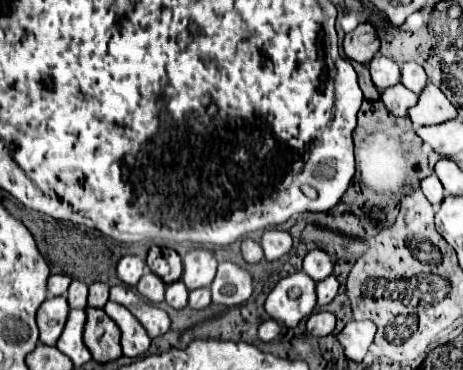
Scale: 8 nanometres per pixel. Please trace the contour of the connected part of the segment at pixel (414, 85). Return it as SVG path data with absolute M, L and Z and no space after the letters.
M404 63L400 69L402 69L402 83L404 83L410 91L414 91L416 95L422 93L422 89L424 89L424 85L426 85L426 81L428 81L424 69L422 69L418 63Z

